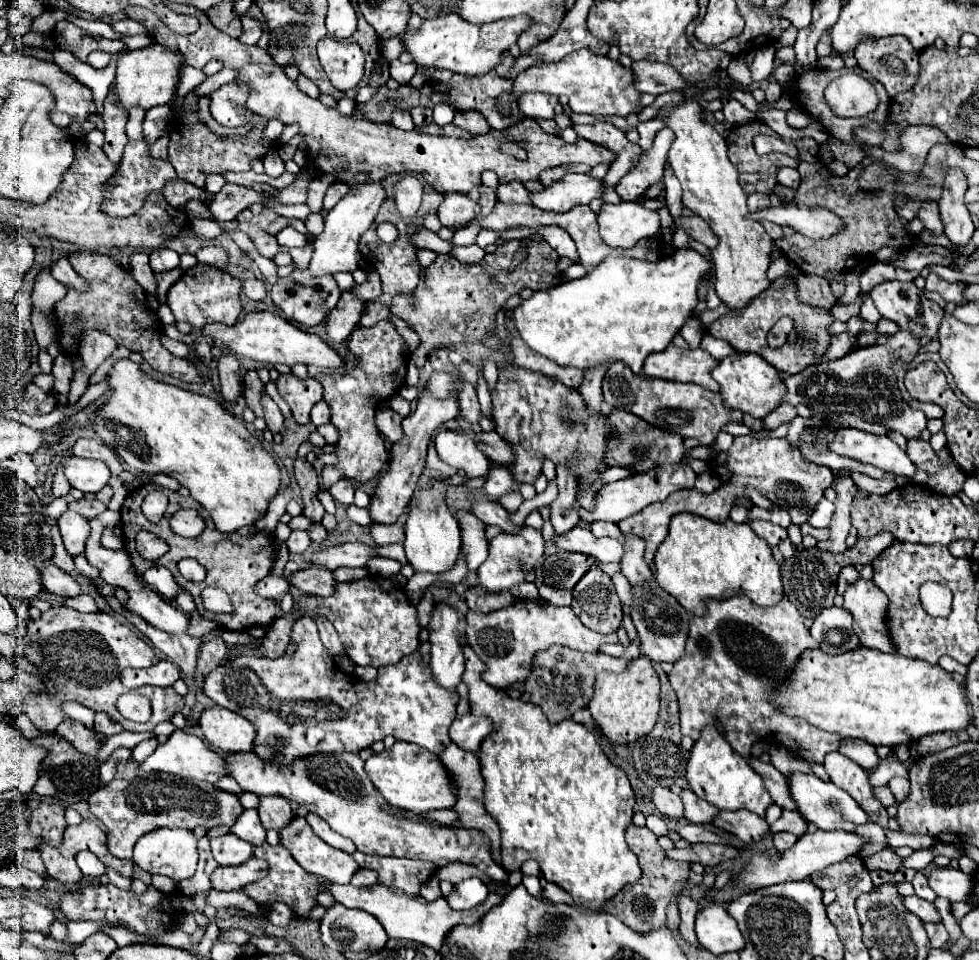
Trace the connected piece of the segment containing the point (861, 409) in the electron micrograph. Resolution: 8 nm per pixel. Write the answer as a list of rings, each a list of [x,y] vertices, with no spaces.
[[[899,329],[893,335],[893,339],[889,339],[885,345],[857,347],[837,361],[811,365],[805,371],[787,377],[785,403],[805,405],[813,413],[819,413],[819,411],[853,413],[853,415],[859,415],[863,421],[879,423],[893,431],[899,431],[907,439],[919,437],[919,433],[925,429],[927,419],[923,411],[911,409],[905,403],[905,399],[901,397],[901,391],[897,389],[897,375],[891,371],[893,359],[909,363],[913,361],[917,351],[919,351],[919,339],[913,337],[909,331]]]

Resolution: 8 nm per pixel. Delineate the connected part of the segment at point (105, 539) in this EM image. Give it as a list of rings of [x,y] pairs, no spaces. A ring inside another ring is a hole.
[[[108,527],[103,531],[101,543],[105,548],[112,550],[119,550],[124,547],[123,538],[116,536],[112,531],[112,527]]]

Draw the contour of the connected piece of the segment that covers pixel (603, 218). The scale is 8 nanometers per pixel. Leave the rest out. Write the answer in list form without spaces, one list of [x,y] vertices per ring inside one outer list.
[[[621,201],[617,205],[603,203],[597,215],[599,235],[609,247],[633,247],[639,239],[659,231],[659,217],[641,203]]]

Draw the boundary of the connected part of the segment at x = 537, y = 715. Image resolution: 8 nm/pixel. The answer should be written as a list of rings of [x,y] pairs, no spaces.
[[[461,635],[461,645],[465,651],[463,683],[469,687],[471,713],[487,715],[493,721],[491,735],[481,741],[479,761],[485,779],[485,807],[501,829],[503,869],[511,873],[517,871],[525,859],[535,859],[547,881],[563,887],[571,893],[573,901],[585,909],[599,911],[607,899],[621,891],[621,887],[629,885],[631,879],[641,877],[637,857],[625,841],[625,829],[631,823],[635,806],[635,795],[627,775],[611,765],[595,735],[585,725],[575,723],[573,719],[549,723],[541,707],[521,699],[511,699],[505,691],[489,687],[481,679],[485,663],[481,663],[475,651],[467,645],[465,635]]]

